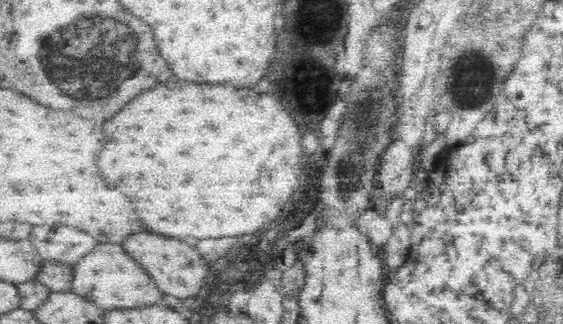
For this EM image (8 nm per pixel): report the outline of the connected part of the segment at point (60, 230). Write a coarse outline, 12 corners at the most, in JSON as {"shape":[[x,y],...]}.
{"shape":[[33,227],[43,261],[75,265],[95,239],[69,227]]}

